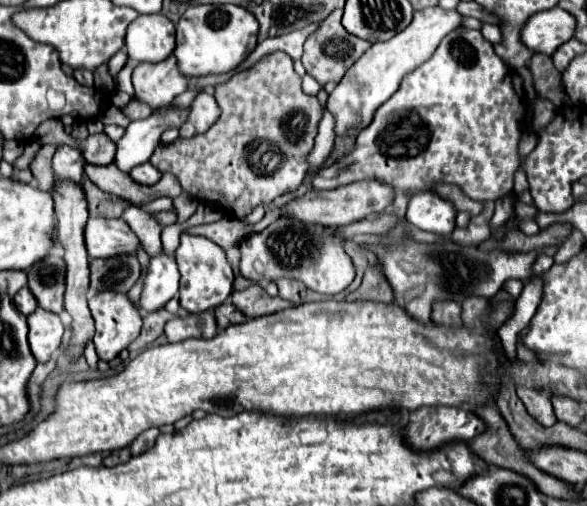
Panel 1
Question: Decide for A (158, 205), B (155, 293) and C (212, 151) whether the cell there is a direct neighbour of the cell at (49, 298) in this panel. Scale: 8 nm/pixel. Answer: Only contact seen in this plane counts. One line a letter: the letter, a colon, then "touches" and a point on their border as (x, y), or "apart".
A: apart
B: apart
C: apart

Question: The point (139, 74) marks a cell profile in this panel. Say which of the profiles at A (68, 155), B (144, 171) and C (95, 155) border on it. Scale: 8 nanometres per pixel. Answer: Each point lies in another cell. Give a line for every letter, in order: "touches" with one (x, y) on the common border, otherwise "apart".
A: apart
B: apart
C: apart

